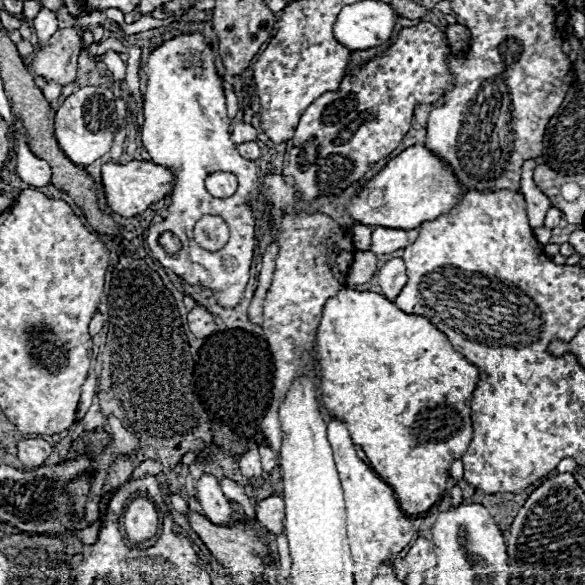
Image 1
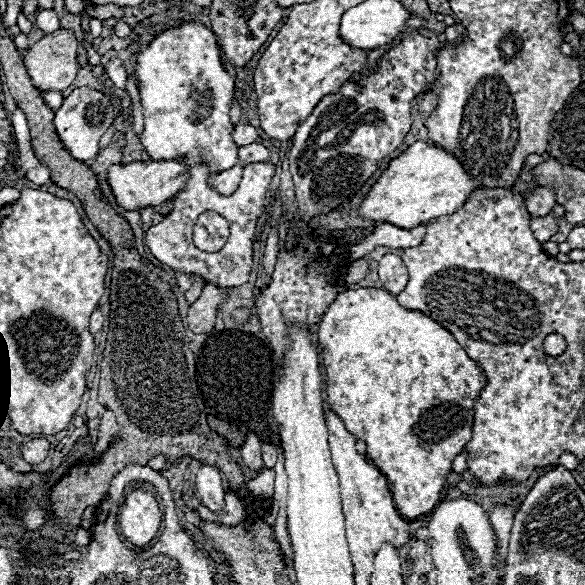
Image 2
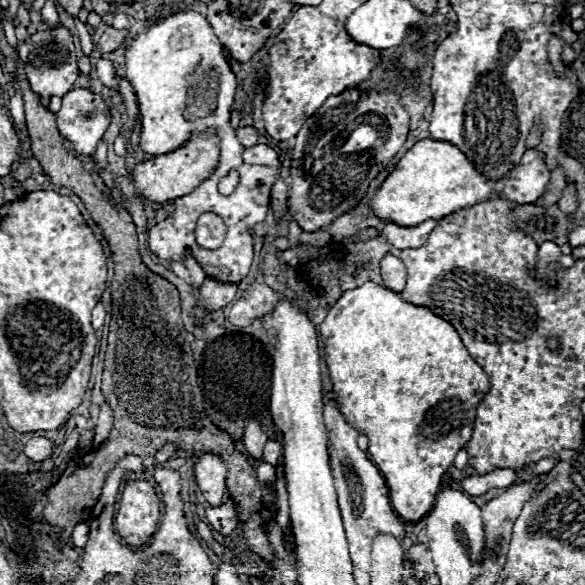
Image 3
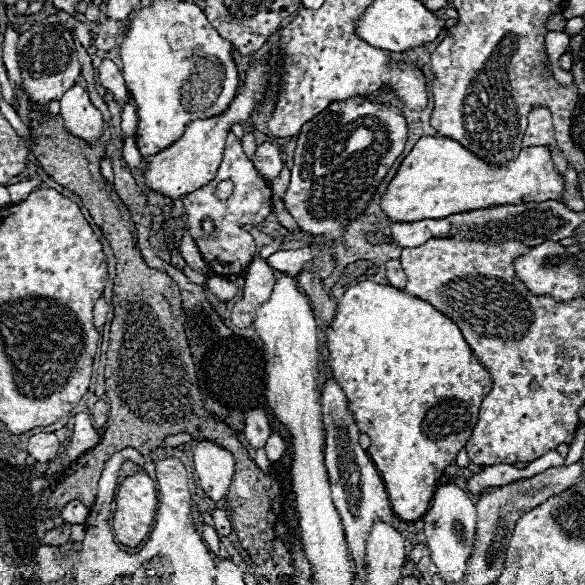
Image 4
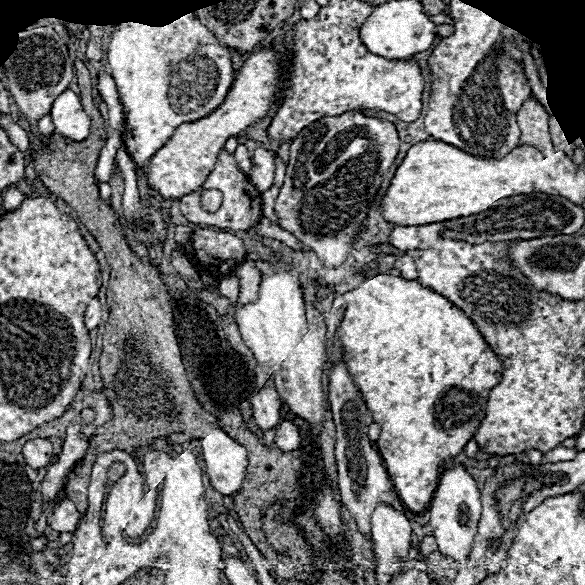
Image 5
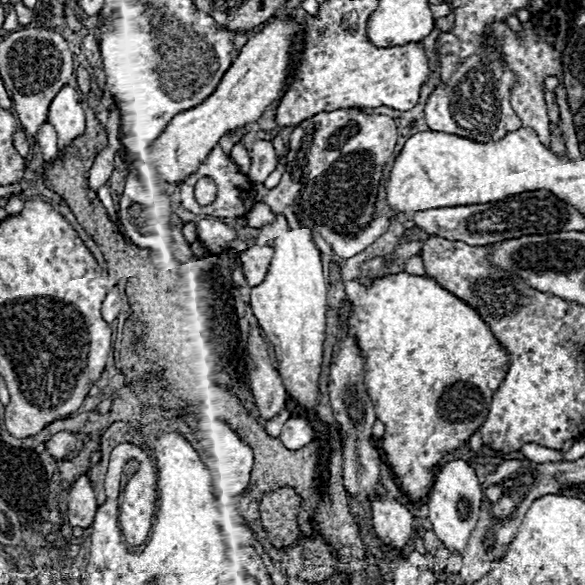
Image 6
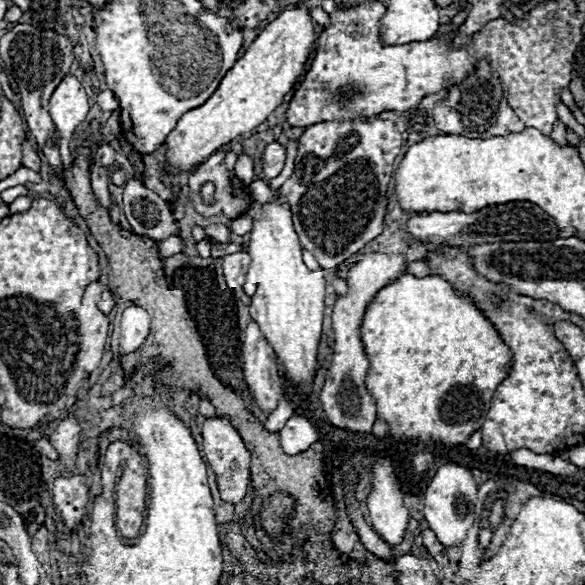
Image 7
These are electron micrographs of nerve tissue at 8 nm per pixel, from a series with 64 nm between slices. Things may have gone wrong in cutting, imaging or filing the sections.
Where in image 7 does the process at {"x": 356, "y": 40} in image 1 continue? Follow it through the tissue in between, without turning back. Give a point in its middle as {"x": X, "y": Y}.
{"x": 411, "y": 17}

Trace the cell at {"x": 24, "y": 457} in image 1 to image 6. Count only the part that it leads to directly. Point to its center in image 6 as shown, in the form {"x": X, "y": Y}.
{"x": 62, "y": 445}

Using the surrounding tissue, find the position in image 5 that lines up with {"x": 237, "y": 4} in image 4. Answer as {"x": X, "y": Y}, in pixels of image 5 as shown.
{"x": 229, "y": 11}

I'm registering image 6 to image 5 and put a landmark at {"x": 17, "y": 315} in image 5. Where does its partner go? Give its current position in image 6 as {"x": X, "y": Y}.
{"x": 36, "y": 310}

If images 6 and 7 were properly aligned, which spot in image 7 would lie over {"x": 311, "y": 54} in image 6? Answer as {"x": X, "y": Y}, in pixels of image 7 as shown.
{"x": 315, "y": 57}

